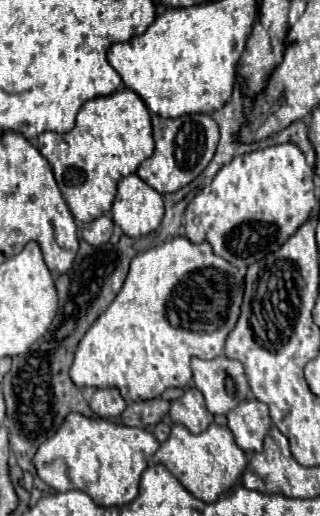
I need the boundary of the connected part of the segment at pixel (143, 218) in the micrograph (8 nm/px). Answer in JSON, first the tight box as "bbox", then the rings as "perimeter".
{"bbox":[112,173,164,237],"perimeter":[[[136,173],[118,183],[112,219],[128,237],[140,237],[158,229],[164,217],[162,195]]]}

